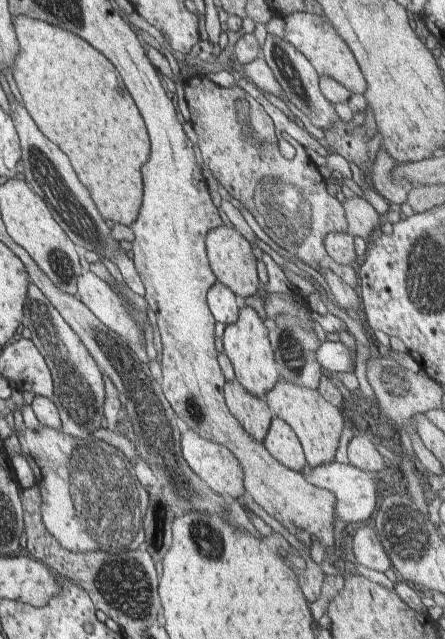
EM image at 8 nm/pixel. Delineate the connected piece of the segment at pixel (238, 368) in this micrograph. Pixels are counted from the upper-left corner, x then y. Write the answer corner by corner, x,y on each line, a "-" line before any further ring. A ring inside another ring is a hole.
246,306
239,310
237,319
226,325
219,345
232,363
235,379
254,396
261,397
266,394
280,378
269,339
269,330
254,308

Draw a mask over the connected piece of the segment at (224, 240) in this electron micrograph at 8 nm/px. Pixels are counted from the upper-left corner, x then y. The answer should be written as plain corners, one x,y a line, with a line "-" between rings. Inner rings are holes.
224,224
214,227
205,238
205,247
212,270
218,281
228,285
235,295
252,296
257,294
258,273
256,273
256,256
251,243
235,227

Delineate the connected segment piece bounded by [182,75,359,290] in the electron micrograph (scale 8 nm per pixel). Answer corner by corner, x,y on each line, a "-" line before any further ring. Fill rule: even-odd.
198,75
186,80
184,85
185,95
182,97
187,102
191,114
190,122
199,138
200,154
215,180
222,184
230,196
248,209
272,240
276,240
276,236
272,236
272,232
274,234
286,234
284,238
280,236
279,240
276,240
276,244
279,244
280,248
288,249
288,252
295,254
302,262
318,272
331,270
346,284
357,290
359,280
356,265
352,265
352,268
350,265
338,266
338,263
329,257
324,244
328,233
347,232
349,226
343,204
326,191
327,182
306,153
304,145
298,143
288,133
280,133
280,136
283,136
290,143
290,160
285,158
280,153
277,143
278,133
274,131
272,119
264,107
240,86
222,87
207,77

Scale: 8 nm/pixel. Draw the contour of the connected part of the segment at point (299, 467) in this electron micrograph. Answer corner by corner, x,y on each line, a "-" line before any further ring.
273,415
263,445
270,454
292,470
299,473
307,466
305,452
292,427
280,417

